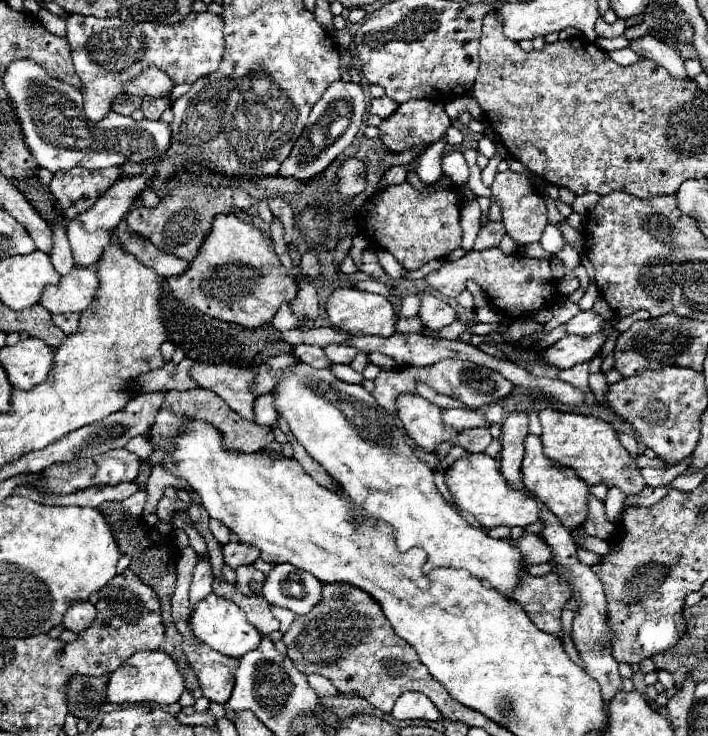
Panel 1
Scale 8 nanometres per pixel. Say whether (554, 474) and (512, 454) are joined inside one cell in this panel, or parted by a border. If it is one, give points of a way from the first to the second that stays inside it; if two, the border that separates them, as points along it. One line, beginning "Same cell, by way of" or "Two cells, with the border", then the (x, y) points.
Two cells, with the border (528, 493), (529, 489), (524, 485), (524, 482), (522, 481), (521, 464), (524, 458), (525, 451), (524, 441), (529, 434)

